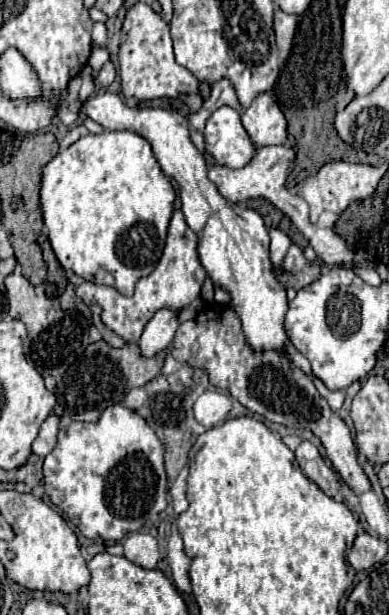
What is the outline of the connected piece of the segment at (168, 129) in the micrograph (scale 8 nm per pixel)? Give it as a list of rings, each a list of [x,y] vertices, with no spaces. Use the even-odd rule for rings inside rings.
[[[110,91],[96,93],[84,101],[84,111],[90,119],[100,123],[108,131],[132,131],[144,137],[154,151],[166,177],[174,179],[180,187],[182,211],[188,227],[198,237],[198,257],[212,279],[216,289],[230,295],[230,307],[236,311],[242,323],[244,337],[252,351],[280,351],[282,357],[290,359],[286,351],[288,335],[284,329],[284,315],[288,311],[286,289],[274,275],[270,263],[270,237],[264,227],[264,219],[254,211],[238,203],[226,201],[216,185],[206,177],[208,169],[202,153],[194,147],[188,133],[184,115],[170,109],[130,109],[122,99]]]

